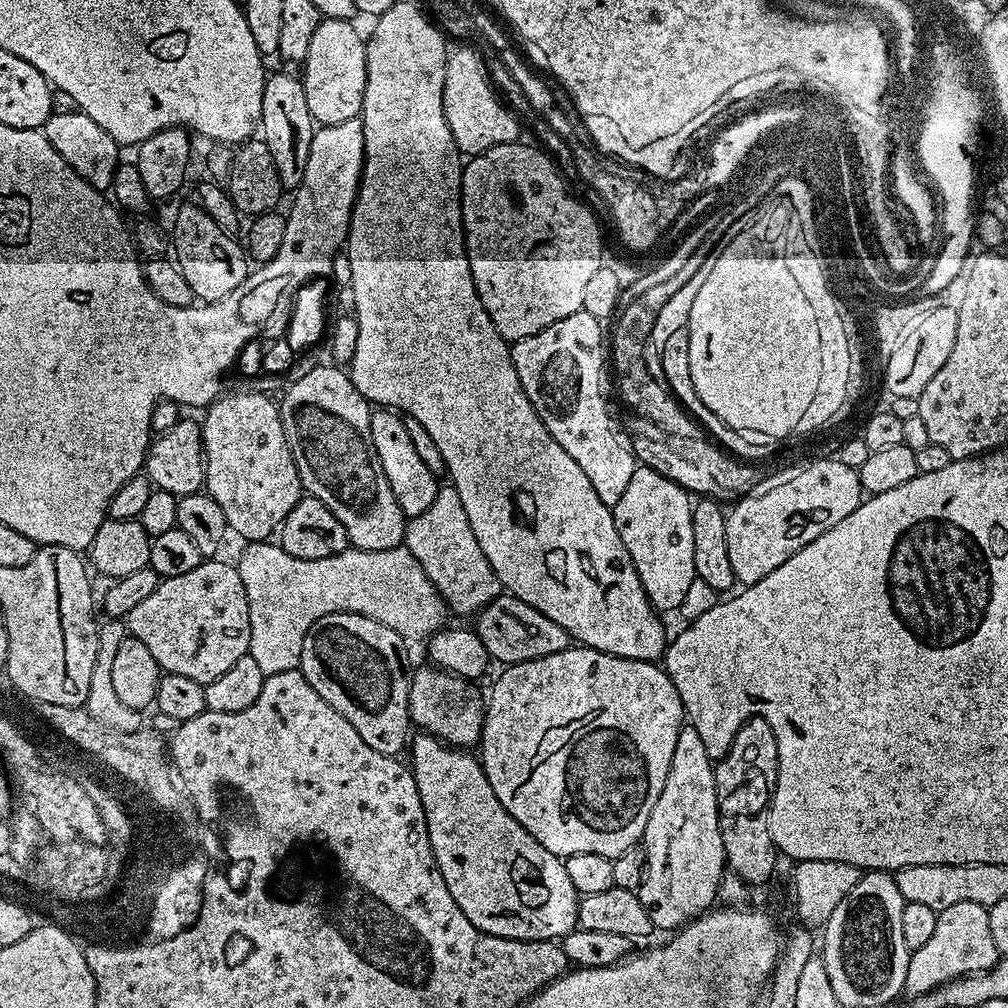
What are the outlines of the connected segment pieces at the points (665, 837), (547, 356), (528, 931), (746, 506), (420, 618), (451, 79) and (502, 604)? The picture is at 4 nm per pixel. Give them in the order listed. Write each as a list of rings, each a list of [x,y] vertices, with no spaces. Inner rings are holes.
[[[690,726],[680,729],[678,743],[674,746],[674,758],[670,758],[670,774],[666,774],[666,786],[662,786],[658,802],[654,802],[642,843],[648,855],[648,865],[644,867],[644,880],[639,886],[638,895],[642,906],[646,906],[646,914],[650,914],[653,929],[679,930],[691,920],[703,916],[717,903],[716,892],[726,869],[726,861],[716,797],[716,769],[710,754],[706,754],[706,745],[698,730]]]
[[[581,310],[546,326],[546,330],[538,330],[530,338],[515,341],[511,350],[518,382],[522,382],[522,390],[526,390],[526,398],[530,398],[538,418],[550,430],[554,442],[582,466],[598,498],[611,506],[622,498],[638,461],[629,433],[616,425],[604,397],[606,332],[600,328],[603,327],[598,318]]]
[[[427,734],[413,735],[410,740],[410,752],[411,748],[412,760],[410,759],[410,767],[412,770],[412,777],[416,779],[418,794],[422,798],[422,810],[426,814],[430,846],[434,850],[434,858],[436,859],[438,870],[442,874],[442,878],[446,878],[446,890],[450,890],[450,898],[454,898],[454,902],[458,902],[462,914],[466,914],[466,918],[470,918],[470,922],[474,926],[478,926],[480,932],[485,932],[491,936],[510,938],[511,940],[559,941],[565,934],[576,929],[578,927],[576,919],[578,918],[578,906],[580,902],[578,894],[574,890],[574,882],[570,882],[570,877],[566,875],[564,860],[559,856],[550,854],[550,850],[546,850],[546,846],[542,846],[537,842],[534,837],[504,809],[502,802],[498,802],[498,794],[494,794],[494,790],[490,786],[490,782],[484,773],[484,766],[480,763],[479,759],[477,759],[471,751],[449,746],[436,736],[429,736]]]
[[[835,458],[828,460],[812,460],[805,468],[797,470],[793,476],[787,476],[780,472],[772,480],[769,488],[764,488],[761,492],[757,490],[749,491],[739,497],[736,504],[727,513],[726,522],[726,546],[730,554],[730,566],[734,566],[734,574],[741,585],[747,586],[766,578],[770,570],[778,570],[786,558],[790,558],[802,546],[814,542],[826,530],[838,526],[842,518],[854,514],[854,510],[862,503],[862,489],[860,486],[860,473],[850,466],[842,466]]]
[[[248,542],[243,547],[244,553],[240,556],[238,567],[242,586],[246,586],[246,598],[250,606],[248,651],[254,662],[258,662],[258,667],[264,671],[265,676],[295,672],[299,669],[302,642],[310,626],[314,626],[314,622],[327,612],[357,612],[366,618],[374,618],[382,622],[382,626],[390,626],[390,630],[394,630],[408,642],[420,639],[423,641],[445,627],[444,599],[441,598],[434,582],[430,582],[426,570],[422,570],[418,558],[414,558],[414,554],[410,554],[406,547],[373,552],[349,547],[346,552],[317,560],[294,558],[286,554],[286,550],[276,542]]]
[[[460,46],[460,49],[455,52],[455,50],[449,51],[448,61],[446,62],[446,78],[444,79],[444,89],[442,90],[442,106],[444,107],[444,113],[446,114],[446,126],[450,126],[450,134],[454,134],[454,142],[460,148],[461,153],[465,157],[471,158],[482,154],[486,150],[490,150],[494,146],[502,146],[503,144],[515,144],[521,139],[520,136],[520,124],[518,121],[518,116],[516,112],[512,110],[511,107],[502,99],[500,92],[493,87],[492,82],[488,77],[488,70],[484,64],[484,60],[481,56],[481,53],[475,48],[464,48],[468,46]]]
[[[501,594],[491,600],[486,607],[475,613],[474,631],[482,638],[482,646],[486,646],[489,657],[500,666],[530,662],[534,658],[542,658],[546,654],[558,654],[570,646],[570,637],[558,622],[546,618],[534,606],[522,602],[511,594]]]

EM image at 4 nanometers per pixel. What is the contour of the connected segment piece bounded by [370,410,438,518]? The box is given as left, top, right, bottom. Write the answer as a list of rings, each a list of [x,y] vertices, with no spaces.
[[[396,410],[373,411],[370,418],[370,438],[378,454],[378,462],[382,462],[382,474],[386,474],[386,482],[390,482],[390,490],[394,490],[398,506],[405,517],[411,518],[422,514],[422,510],[426,510],[430,502],[434,502],[438,477],[425,466],[414,450],[414,442],[410,442],[410,430],[406,430],[404,421],[405,417]]]

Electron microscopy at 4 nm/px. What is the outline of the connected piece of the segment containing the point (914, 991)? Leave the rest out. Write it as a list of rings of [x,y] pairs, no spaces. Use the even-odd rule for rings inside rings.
[[[954,902],[954,906],[946,906],[938,913],[938,926],[934,926],[932,937],[909,955],[904,992],[909,997],[919,996],[959,976],[985,972],[996,965],[997,959],[987,907],[978,902]]]

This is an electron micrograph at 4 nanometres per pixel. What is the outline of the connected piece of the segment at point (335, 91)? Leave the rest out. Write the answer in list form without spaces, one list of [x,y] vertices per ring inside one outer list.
[[[323,19],[310,41],[309,52],[302,63],[302,79],[306,106],[310,106],[310,114],[317,125],[337,124],[347,120],[357,119],[364,106],[364,91],[366,90],[366,40],[356,29],[351,20]]]

